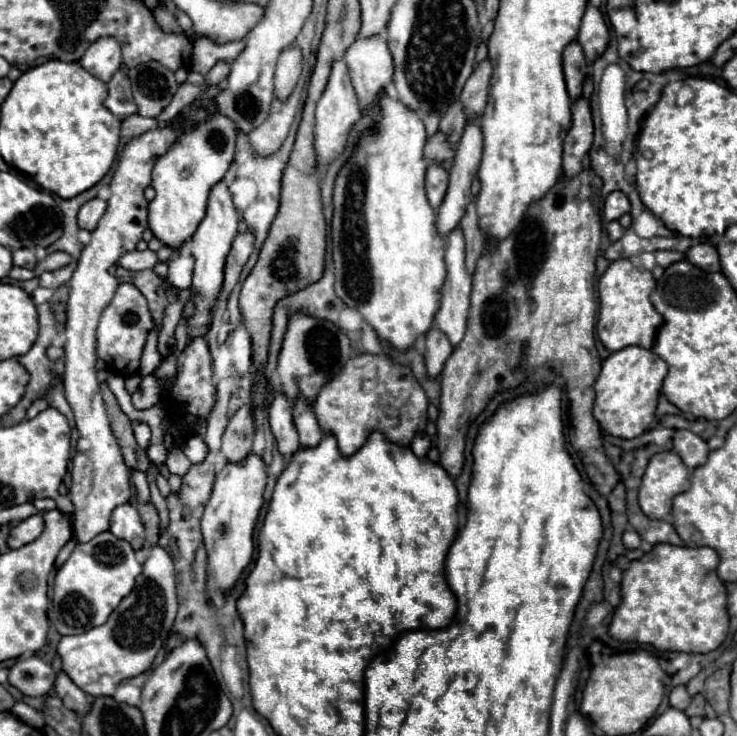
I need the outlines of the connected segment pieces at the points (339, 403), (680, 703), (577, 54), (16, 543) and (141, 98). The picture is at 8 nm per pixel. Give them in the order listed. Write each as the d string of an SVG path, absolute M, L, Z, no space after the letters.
M353 353L353 357L321 387L313 407L323 433L335 435L343 455L355 453L375 429L385 433L393 443L411 445L411 439L425 429L427 421L427 395L421 383L409 367L395 363L389 355Z
M677 685L677 687L673 687L673 691L669 693L669 703L671 703L671 707L681 709L681 711L685 711L685 709L689 707L689 703L691 703L691 695L687 693L685 685Z
M571 41L563 51L563 73L565 73L569 97L573 101L581 97L581 83L585 79L585 71L587 71L587 61L583 49L577 41Z
M31 515L29 519L17 523L11 533L9 533L9 539L7 539L7 545L11 549L17 549L17 547L23 547L31 541L35 541L43 531L43 517L41 515Z
M157 61L127 69L127 75L133 83L133 97L139 107L139 115L143 117L157 117L177 91L173 71L165 69Z

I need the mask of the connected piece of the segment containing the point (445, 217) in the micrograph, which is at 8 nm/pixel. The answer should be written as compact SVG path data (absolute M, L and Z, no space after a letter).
M479 119L467 121L467 125L463 129L463 135L461 135L461 139L457 143L455 161L453 161L453 167L451 167L451 173L449 173L447 195L445 195L443 203L441 203L441 207L437 209L437 229L439 229L441 235L447 235L449 231L453 231L459 225L461 217L465 215L465 207L473 197L471 183L473 183L473 177L475 177L479 161L481 161L481 151L483 151L483 133L481 133L481 127L479 127Z

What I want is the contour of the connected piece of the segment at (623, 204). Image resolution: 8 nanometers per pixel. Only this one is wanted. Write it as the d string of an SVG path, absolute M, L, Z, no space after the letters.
M613 191L613 193L605 199L605 209L603 209L605 221L619 219L619 217L625 215L625 213L629 213L629 199L627 199L625 193L621 193L621 191Z

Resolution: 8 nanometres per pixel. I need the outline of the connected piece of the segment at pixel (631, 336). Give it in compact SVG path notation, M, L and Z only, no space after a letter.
M629 259L613 261L599 279L599 319L597 335L609 351L619 351L629 345L639 345L651 349L661 327L663 317L655 311L651 303L651 293L655 289L655 279L651 271L637 269Z

